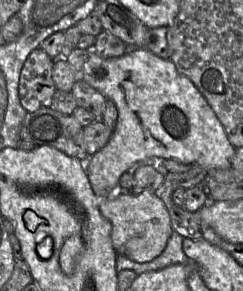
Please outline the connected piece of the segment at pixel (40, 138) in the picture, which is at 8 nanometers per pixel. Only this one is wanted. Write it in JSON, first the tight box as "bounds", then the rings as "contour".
{"bounds":[20,107,88,161],"contour":[[[51,107],[27,112],[20,128],[20,138],[37,146],[49,146],[86,161],[88,154],[83,139],[83,127],[72,115]]]}

